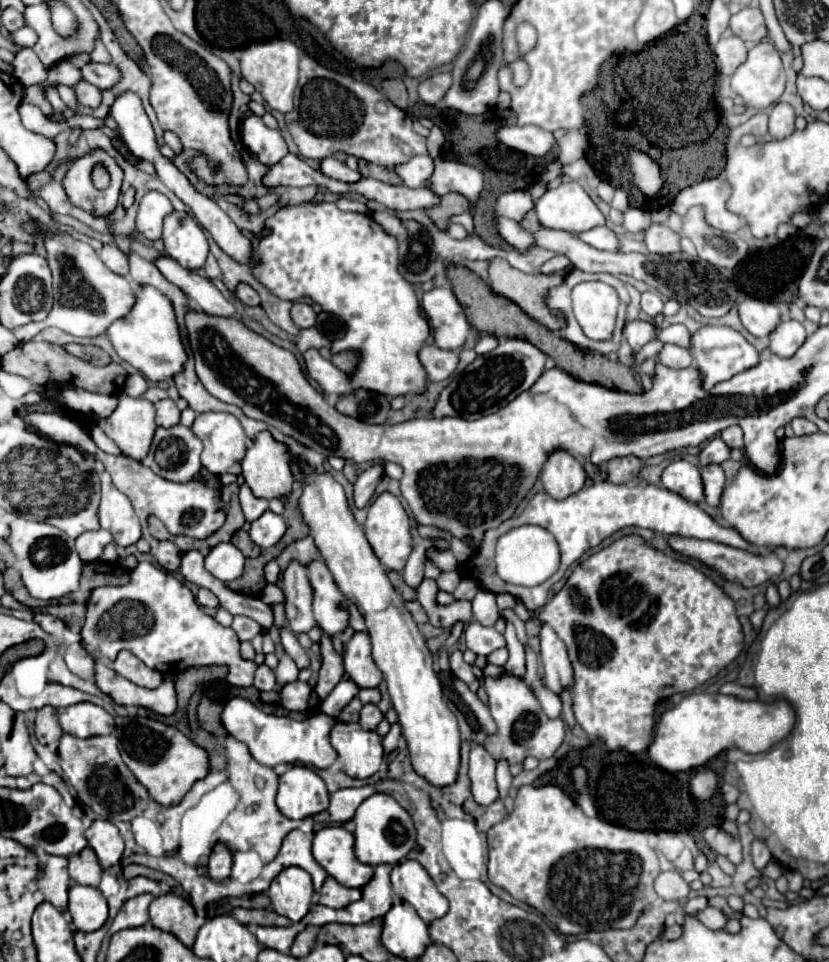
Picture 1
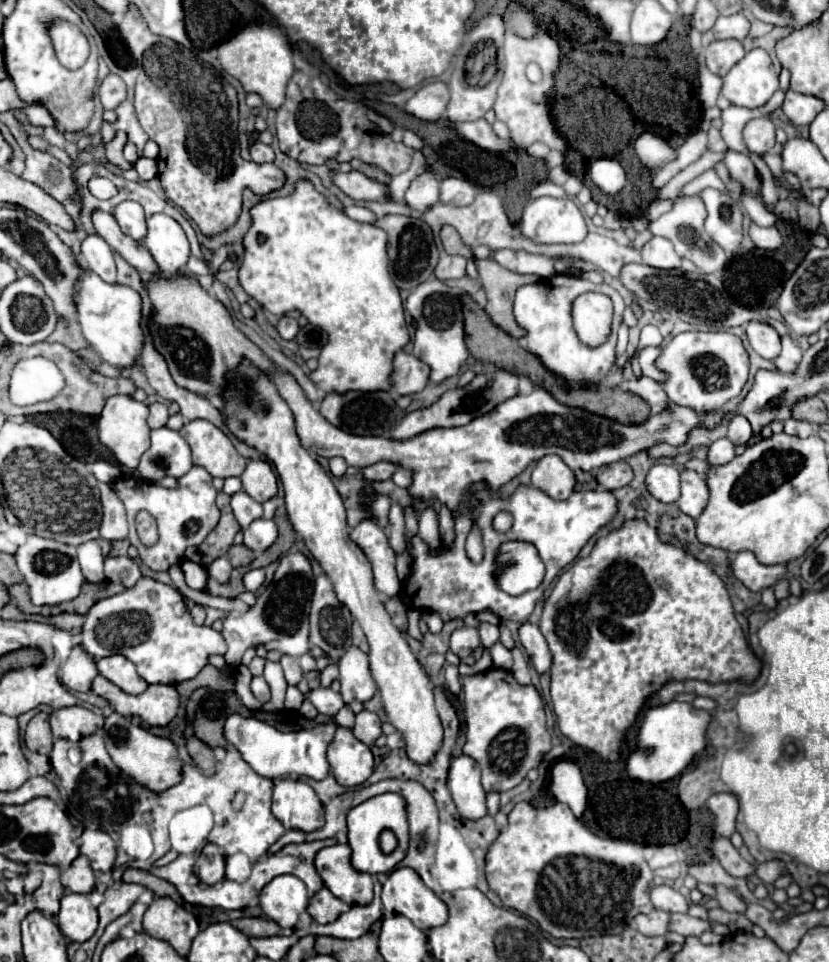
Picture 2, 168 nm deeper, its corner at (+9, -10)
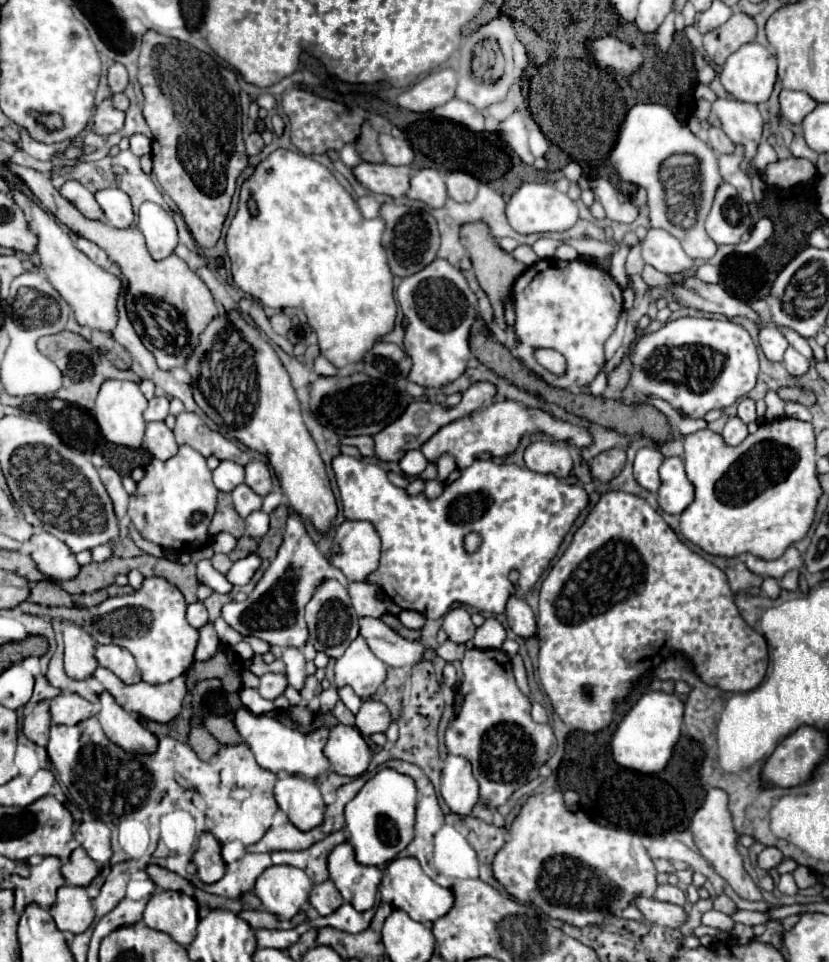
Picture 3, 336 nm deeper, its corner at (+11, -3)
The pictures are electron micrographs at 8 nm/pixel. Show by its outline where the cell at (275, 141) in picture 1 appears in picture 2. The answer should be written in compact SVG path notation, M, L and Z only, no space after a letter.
M254 142L250 148L250 156L252 156L252 162L256 162L256 164L274 162L274 150L272 150L272 146L268 146L264 142Z

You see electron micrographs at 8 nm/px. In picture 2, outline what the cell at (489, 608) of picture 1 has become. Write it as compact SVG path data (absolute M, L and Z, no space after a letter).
M480 622L480 626L478 626L478 634L480 634L480 638L482 638L482 644L484 644L484 648L488 648L488 646L492 646L494 642L498 642L498 628L496 626L492 626L492 624L488 624L488 622Z

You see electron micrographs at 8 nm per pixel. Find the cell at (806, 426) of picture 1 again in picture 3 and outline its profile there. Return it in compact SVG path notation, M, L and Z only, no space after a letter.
M794 401L786 403L786 417L798 419L798 421L812 421L810 409L806 405L800 405L800 403L794 403Z

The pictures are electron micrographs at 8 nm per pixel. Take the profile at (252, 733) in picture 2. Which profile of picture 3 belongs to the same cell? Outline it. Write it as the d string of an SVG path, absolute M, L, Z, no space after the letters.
M238 709L234 723L236 723L236 729L240 731L244 743L252 749L256 763L266 771L272 771L272 773L286 771L290 775L298 775L304 779L318 779L320 775L324 775L330 769L330 763L322 753L324 743L328 739L328 729L302 733L298 729L290 729L290 727L282 725L280 721L276 721L268 715L254 715L248 709Z

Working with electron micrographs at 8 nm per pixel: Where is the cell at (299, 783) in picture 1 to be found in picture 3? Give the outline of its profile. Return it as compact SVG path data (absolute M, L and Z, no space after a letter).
M280 775L274 795L278 807L300 831L310 831L322 823L326 805L314 781L306 781L296 775Z

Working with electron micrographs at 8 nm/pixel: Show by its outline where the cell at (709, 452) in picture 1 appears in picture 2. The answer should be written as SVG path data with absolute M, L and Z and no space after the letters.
M720 438L716 440L710 448L708 448L708 456L706 456L706 462L710 466L722 466L726 462L730 462L734 458L734 444L728 440L728 438Z

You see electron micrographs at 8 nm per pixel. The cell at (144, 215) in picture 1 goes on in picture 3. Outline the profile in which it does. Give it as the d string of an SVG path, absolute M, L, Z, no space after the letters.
M112 187L112 189L100 189L96 191L96 201L100 205L100 209L104 211L106 223L118 229L130 227L134 223L134 213L132 213L132 205L128 195L124 195L124 191Z

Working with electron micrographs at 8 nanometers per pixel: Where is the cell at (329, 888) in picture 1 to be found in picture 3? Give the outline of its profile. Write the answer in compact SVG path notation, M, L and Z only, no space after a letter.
M328 879L320 885L314 885L310 891L310 905L320 913L320 915L330 915L334 913L340 905L344 903L342 895L338 893L336 885Z

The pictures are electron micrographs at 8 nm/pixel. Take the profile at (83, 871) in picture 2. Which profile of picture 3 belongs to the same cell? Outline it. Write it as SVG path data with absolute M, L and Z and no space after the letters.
M78 847L72 851L70 861L62 865L62 875L68 885L86 887L98 875L98 865L88 857L88 853L82 847Z

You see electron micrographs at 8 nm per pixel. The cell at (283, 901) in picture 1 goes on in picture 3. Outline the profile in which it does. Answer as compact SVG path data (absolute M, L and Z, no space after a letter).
M292 865L268 867L256 881L254 893L260 897L264 909L280 921L292 919L308 901L312 881L308 875Z

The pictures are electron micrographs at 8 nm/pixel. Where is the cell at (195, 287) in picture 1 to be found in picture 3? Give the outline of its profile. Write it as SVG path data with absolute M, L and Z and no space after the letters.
M66 181L60 187L60 195L66 197L82 215L88 215L88 219L100 219L104 221L104 215L100 215L100 207L96 207L94 195L78 181Z

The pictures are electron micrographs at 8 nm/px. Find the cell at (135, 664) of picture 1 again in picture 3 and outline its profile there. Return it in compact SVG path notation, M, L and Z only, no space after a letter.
M100 645L96 649L96 659L102 667L110 669L116 677L120 677L124 683L138 683L140 671L136 667L136 661L130 651L118 645Z

